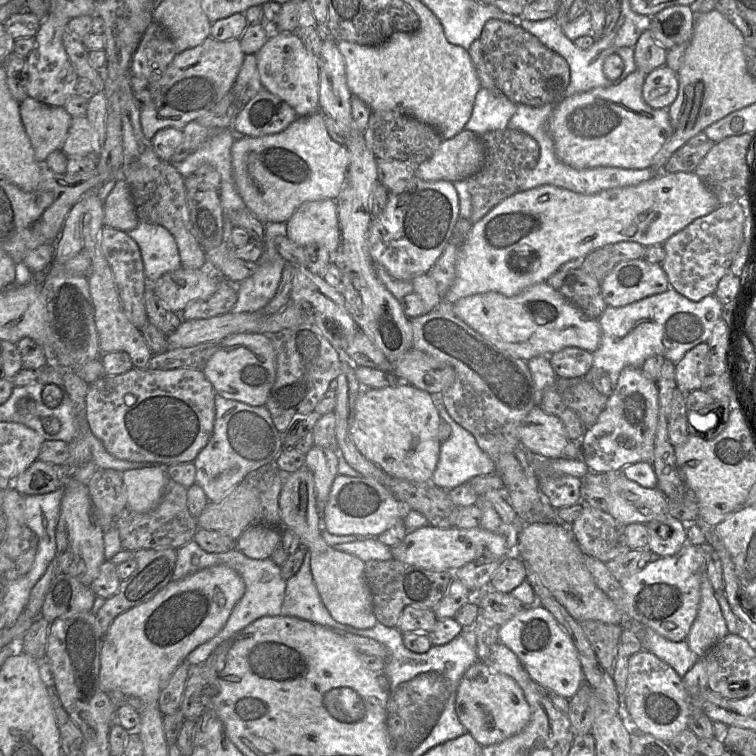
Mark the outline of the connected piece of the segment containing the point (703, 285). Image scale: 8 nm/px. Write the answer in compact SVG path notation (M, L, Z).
M735 201L720 205L672 235L663 244L666 256L661 263L670 286L693 302L713 295L743 242L746 218L743 208Z

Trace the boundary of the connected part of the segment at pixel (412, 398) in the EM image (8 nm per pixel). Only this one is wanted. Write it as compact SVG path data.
M407 382L394 387L365 388L356 400L351 438L360 453L387 475L429 482L439 460L441 422L435 398Z

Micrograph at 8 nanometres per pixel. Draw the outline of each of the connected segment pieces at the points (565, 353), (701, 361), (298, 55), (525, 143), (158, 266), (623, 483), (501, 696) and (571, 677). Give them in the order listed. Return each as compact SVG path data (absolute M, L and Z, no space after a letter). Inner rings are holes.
M565 347L549 355L558 378L582 378L593 367L593 353L577 347Z
M700 343L676 364L677 387L685 393L700 389L703 380L709 375L709 345Z
M271 32L269 38L256 53L257 69L265 90L288 103L298 118L319 112L320 64L297 34Z
M501 129L482 135L486 148L486 160L483 167L469 179L468 190L471 195L473 212L470 217L474 224L487 215L496 205L518 193L520 177L533 169L539 159L540 149L537 141L520 130Z
M140 221L136 228L125 232L140 248L149 284L155 284L165 273L182 266L175 238L165 227Z
M622 470L607 472L609 486L608 513L622 524L647 524L668 513L669 504L658 488L645 488L629 480Z
M476 661L462 676L455 710L460 722L483 748L519 733L531 717L531 708L515 680L493 671L480 661Z
M540 604L526 607L499 626L499 637L517 655L537 684L570 700L584 683L578 652L572 639L553 615Z

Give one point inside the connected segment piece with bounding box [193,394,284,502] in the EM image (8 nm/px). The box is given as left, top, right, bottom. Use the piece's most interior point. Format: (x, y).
(245, 438)

